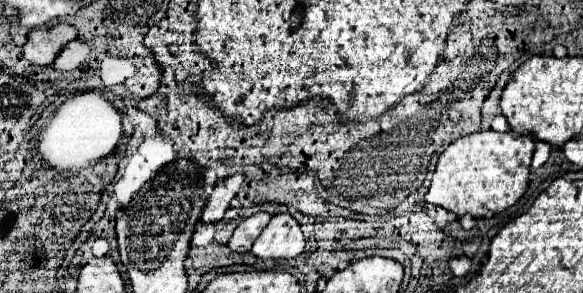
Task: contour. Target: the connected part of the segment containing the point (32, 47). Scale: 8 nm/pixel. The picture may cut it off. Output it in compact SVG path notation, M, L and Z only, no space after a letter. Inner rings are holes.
M54 24L34 28L28 34L28 42L22 48L22 56L38 66L48 66L54 62L58 52L70 42L76 40L78 32L70 24Z

